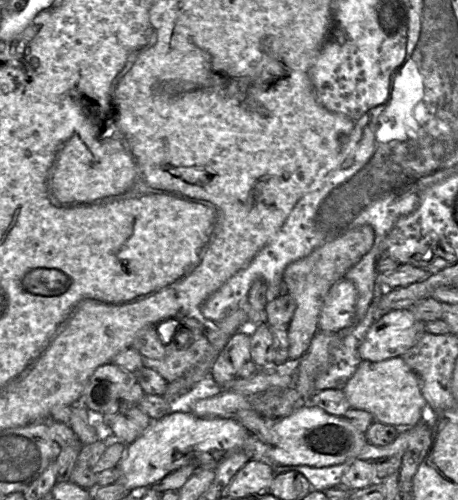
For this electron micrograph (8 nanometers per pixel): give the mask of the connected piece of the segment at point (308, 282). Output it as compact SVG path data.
M364 224L315 249L308 256L290 263L284 271L285 292L293 297L296 308L288 326L289 359L300 359L318 330L318 318L330 288L366 255L374 244L374 229Z

